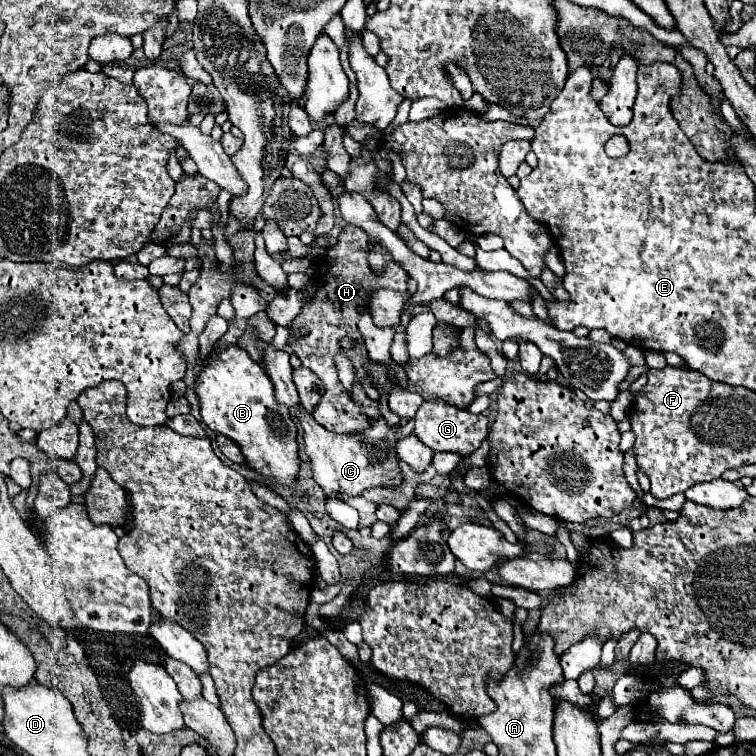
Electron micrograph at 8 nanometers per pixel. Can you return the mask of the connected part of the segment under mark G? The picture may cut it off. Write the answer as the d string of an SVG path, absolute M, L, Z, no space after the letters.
M425 401L415 415L413 433L433 451L453 451L459 455L469 455L487 437L489 425L485 415L473 415L467 409L459 409L455 405L439 405L439 403Z

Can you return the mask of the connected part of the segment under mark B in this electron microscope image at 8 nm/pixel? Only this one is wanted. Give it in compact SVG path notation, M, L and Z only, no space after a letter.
M215 345L215 351L209 353L201 365L195 381L195 393L203 423L211 431L233 439L241 447L247 465L271 477L277 485L295 485L293 481L299 471L295 421L291 411L277 403L273 383L263 367L247 355L247 351L237 345L227 345L225 349Z

